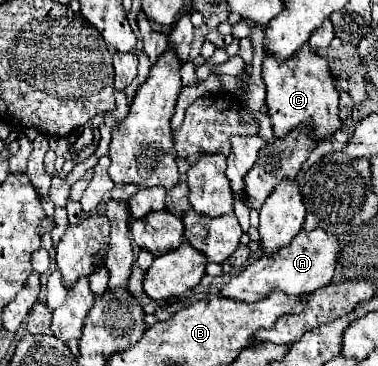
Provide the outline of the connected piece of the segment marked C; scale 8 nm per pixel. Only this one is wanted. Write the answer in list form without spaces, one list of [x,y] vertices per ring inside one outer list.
[[[307,43],[283,63],[279,63],[273,55],[265,53],[263,81],[267,87],[265,103],[269,107],[269,119],[271,119],[275,137],[283,137],[285,133],[299,127],[301,123],[313,125],[315,139],[331,137],[341,127],[341,119],[337,115],[339,93],[335,89],[335,79],[329,71],[329,63],[327,59],[319,57]]]

